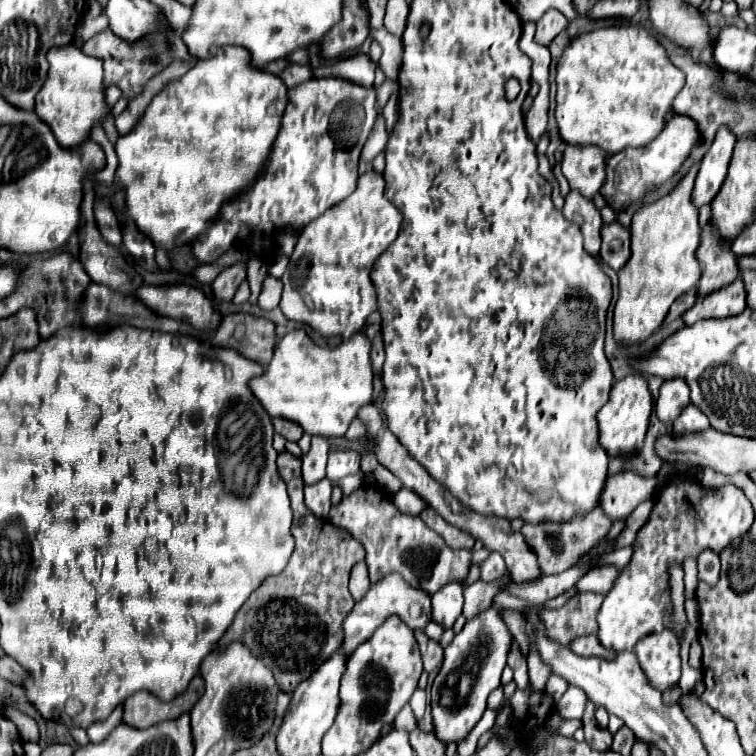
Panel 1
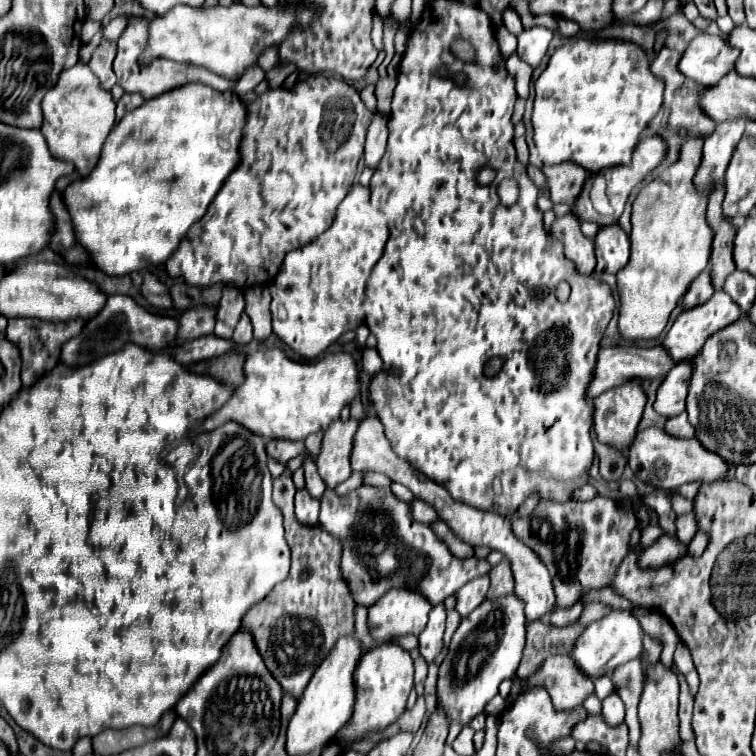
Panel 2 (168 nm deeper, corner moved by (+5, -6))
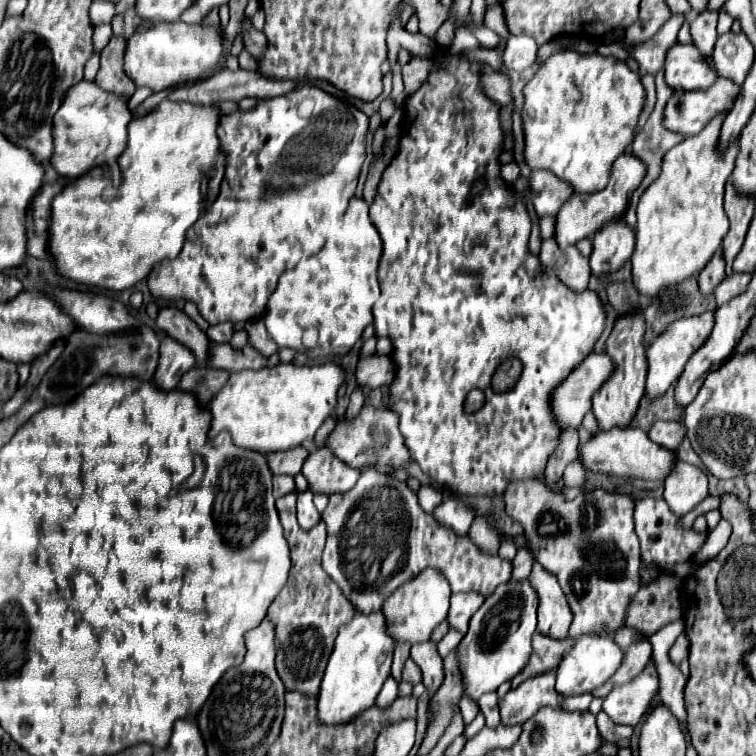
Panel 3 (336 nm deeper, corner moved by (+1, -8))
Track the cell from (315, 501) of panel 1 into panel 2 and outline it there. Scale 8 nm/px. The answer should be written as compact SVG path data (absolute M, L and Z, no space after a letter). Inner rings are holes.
M298 490L294 498L296 506L296 518L304 526L316 526L318 524L318 512L320 512L320 502L308 494L308 490Z

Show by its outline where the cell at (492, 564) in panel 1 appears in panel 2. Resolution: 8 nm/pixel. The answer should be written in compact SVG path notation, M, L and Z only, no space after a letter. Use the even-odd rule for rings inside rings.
M488 576L474 578L466 586L462 586L456 592L456 610L458 610L458 614L468 616L476 606L480 606L480 602L484 602L484 598L486 598L488 586L490 586L490 578Z

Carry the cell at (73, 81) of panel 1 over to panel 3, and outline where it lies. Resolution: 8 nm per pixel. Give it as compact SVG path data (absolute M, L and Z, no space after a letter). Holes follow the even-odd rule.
M80 80L72 88L68 88L56 116L52 122L54 136L54 154L50 164L58 170L58 174L68 178L80 178L86 170L108 164L124 150L126 140L126 124L132 114L128 110L128 98L116 96L96 86L96 82Z

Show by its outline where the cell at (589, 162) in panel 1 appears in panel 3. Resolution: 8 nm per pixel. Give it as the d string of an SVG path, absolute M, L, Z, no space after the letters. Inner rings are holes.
M534 170L530 176L530 186L534 190L532 202L538 216L556 216L564 200L568 200L568 196L574 192L566 180L546 170Z

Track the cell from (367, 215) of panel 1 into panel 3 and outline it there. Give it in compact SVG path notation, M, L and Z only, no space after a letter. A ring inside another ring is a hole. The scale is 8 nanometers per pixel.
M354 196L344 214L344 224L338 232L326 236L324 248L280 276L264 312L264 324L272 340L308 356L346 354L360 340L362 330L373 322L373 306L380 296L380 256L382 238L368 216L368 202ZM310 326L318 330L318 346L312 350L302 344L302 334Z

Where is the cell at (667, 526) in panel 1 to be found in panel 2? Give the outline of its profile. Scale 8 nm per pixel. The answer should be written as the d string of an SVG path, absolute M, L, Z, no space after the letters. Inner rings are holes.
M612 610L600 622L592 622L584 628L584 632L578 636L570 656L576 662L576 668L590 678L606 676L616 666L626 664L628 660L634 660L634 658L642 658L646 664L646 652L642 648L642 626L630 612Z

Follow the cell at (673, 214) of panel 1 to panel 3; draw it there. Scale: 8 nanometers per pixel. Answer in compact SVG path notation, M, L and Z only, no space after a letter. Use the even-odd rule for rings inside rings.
M712 120L704 132L686 136L684 142L668 150L662 162L662 174L640 196L632 276L636 290L644 296L658 298L666 288L696 276L704 264L710 262L728 232L722 200L726 180L734 170L738 148L732 144L724 156L716 152L720 124L722 120Z

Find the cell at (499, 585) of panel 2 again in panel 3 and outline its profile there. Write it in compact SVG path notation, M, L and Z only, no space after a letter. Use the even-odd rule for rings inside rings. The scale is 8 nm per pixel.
M524 548L518 550L516 558L512 560L512 578L510 580L512 582L526 580L530 576L530 570L532 570L532 560L534 560L532 552L524 552Z

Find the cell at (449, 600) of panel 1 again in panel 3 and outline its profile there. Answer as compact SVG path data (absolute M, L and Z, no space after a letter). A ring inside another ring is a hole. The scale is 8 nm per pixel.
M428 640L424 644L414 644L410 658L422 668L422 676L424 676L424 686L430 688L432 692L436 692L442 684L444 678L444 670L442 670L442 656L438 654L438 642Z

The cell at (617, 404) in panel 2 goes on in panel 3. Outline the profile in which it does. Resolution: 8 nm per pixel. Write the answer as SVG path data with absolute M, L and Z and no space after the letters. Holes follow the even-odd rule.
M630 312L630 314L624 314L616 322L616 326L606 342L606 352L614 358L616 370L592 398L592 412L598 420L600 430L626 428L626 426L630 426L632 418L636 416L636 410L638 410L640 400L646 390L644 384L646 384L646 370L648 370L642 336L644 336L644 316L640 312Z

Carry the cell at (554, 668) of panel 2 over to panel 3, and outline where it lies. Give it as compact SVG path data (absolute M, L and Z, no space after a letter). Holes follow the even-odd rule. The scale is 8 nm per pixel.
M550 670L524 680L518 688L510 688L510 692L498 700L502 724L524 724L524 720L534 716L542 706L558 708L564 702L564 696L556 692L554 682L556 672Z

